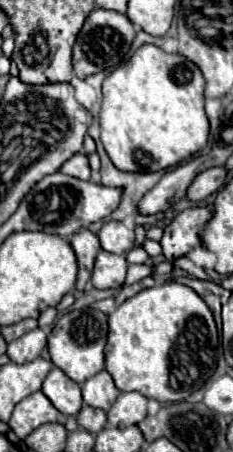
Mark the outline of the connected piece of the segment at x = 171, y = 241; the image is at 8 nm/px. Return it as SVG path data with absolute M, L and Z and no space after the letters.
M196 207L196 209L186 209L180 211L174 221L164 229L164 235L160 239L162 245L162 255L168 261L174 261L182 255L186 255L190 249L200 245L200 235L202 227L212 215L212 207Z

